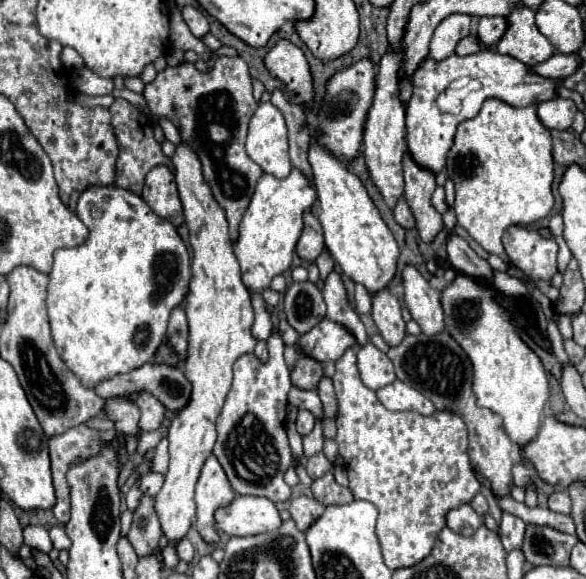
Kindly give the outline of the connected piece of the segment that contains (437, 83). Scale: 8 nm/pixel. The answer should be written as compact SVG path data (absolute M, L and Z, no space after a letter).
M481 51L469 57L453 55L453 57L447 57L445 61L425 59L419 65L419 69L413 73L413 97L407 105L407 121L405 121L405 133L407 133L405 145L407 145L409 155L419 167L429 169L431 173L439 173L445 167L447 151L453 145L455 129L463 119L461 115L451 115L451 113L441 111L437 107L437 95L449 87L465 87L471 79L477 79L481 87L469 93L471 95L469 119L479 113L485 99L495 97L513 107L525 107L531 103L541 103L541 101L549 101L557 97L557 87L559 87L557 79L545 79L533 73L531 67L527 67L519 59L513 59L509 55L499 55L495 51Z

